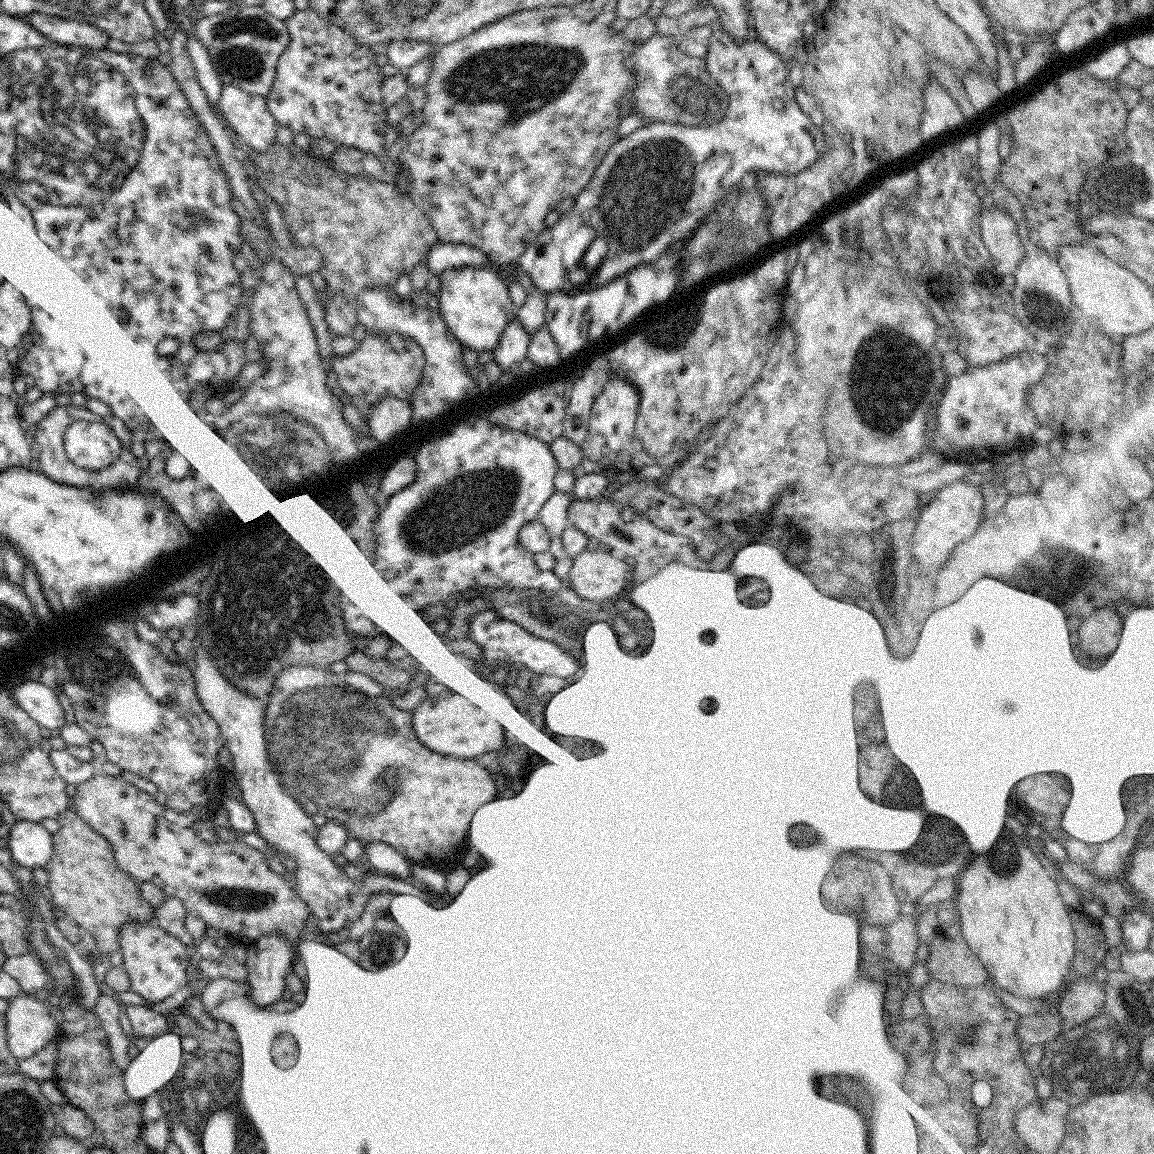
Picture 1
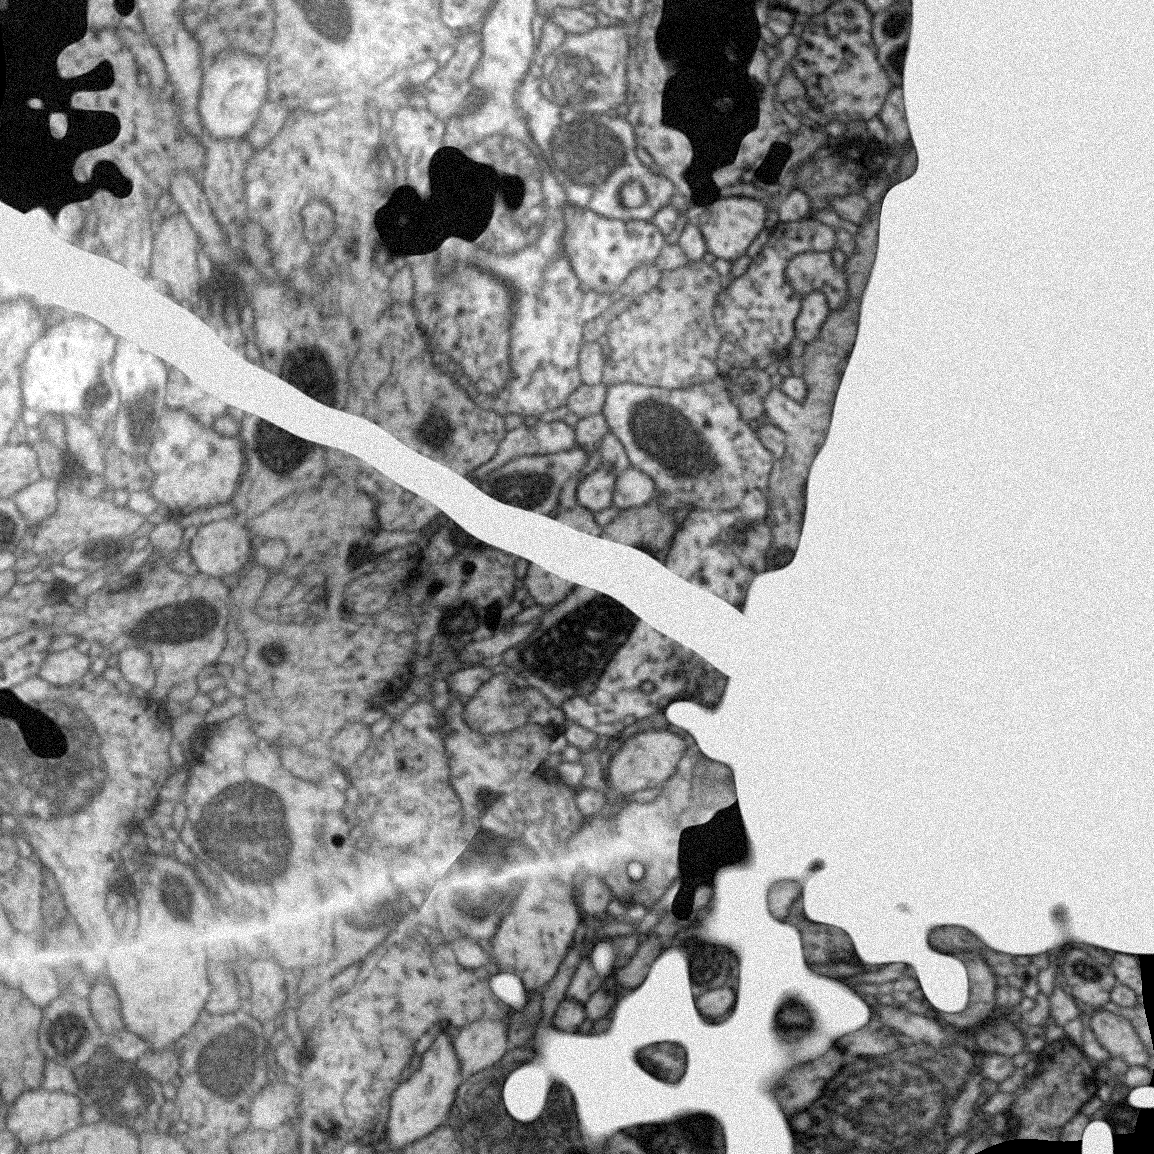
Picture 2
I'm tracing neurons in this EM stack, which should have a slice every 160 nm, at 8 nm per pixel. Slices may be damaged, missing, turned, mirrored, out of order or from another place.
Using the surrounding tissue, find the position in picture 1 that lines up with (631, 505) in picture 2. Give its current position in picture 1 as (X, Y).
(539, 552)

